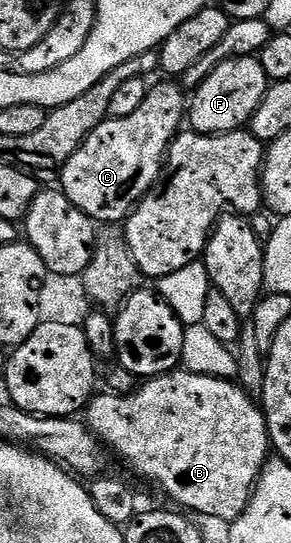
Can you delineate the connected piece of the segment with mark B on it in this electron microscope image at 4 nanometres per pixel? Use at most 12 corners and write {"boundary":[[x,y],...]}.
{"boundary":[[186,369],[96,394],[85,422],[175,505],[245,513],[262,406]]}

